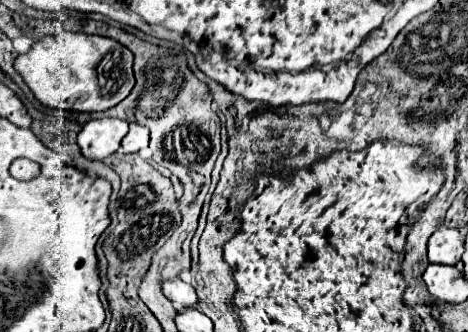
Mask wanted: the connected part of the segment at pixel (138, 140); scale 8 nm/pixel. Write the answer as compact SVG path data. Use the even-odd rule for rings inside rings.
M130 124L130 132L124 136L122 140L122 150L126 154L132 154L132 152L140 152L142 148L148 146L148 140L150 140L150 134L144 126L140 124Z

